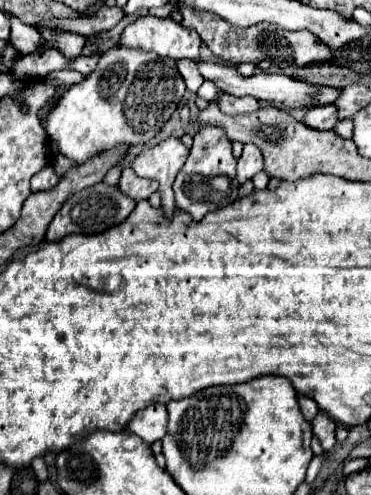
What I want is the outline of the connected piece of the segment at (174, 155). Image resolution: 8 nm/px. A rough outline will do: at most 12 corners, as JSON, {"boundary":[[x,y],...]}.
{"boundary":[[168,138],[142,150],[132,170],[160,182],[162,208],[176,208],[172,182],[188,148]]}

